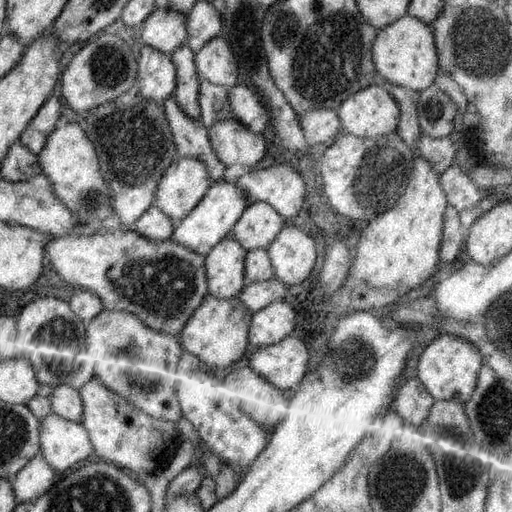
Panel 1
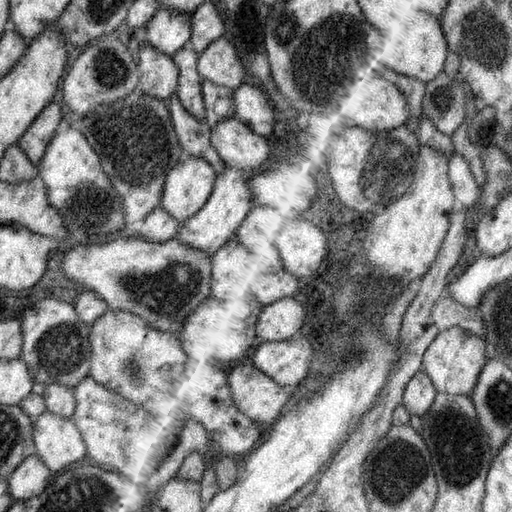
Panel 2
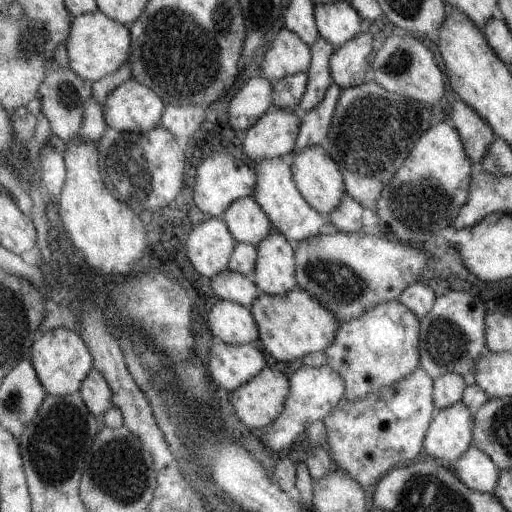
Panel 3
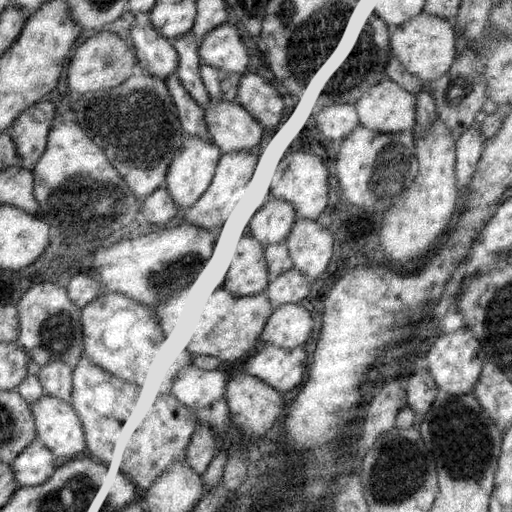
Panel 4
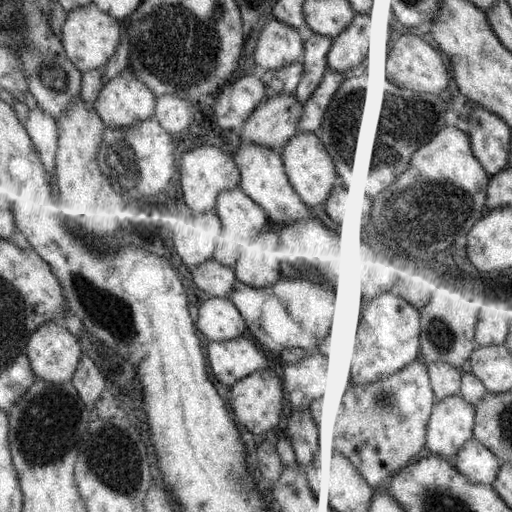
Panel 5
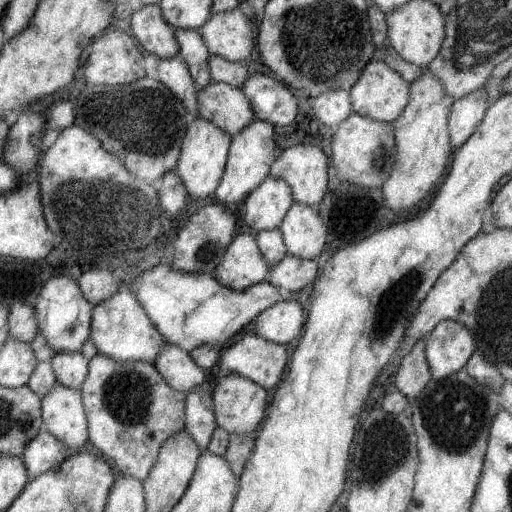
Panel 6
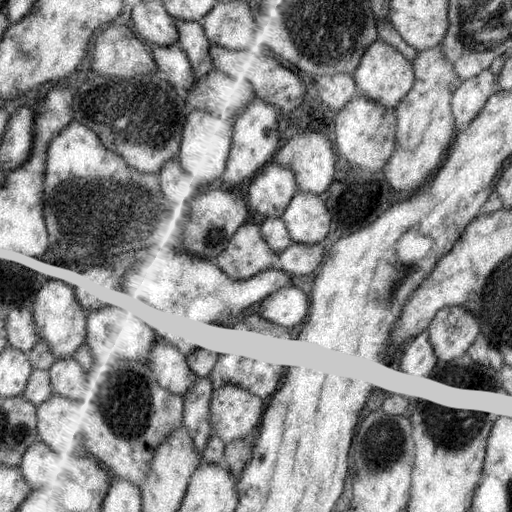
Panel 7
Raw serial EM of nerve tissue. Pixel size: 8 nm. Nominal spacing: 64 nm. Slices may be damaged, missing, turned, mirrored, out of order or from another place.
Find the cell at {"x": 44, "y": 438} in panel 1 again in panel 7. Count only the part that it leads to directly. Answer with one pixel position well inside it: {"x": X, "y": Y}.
{"x": 60, "y": 426}

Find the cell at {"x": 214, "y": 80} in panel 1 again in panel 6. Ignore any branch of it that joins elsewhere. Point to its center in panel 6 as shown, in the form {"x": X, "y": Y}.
{"x": 228, "y": 35}

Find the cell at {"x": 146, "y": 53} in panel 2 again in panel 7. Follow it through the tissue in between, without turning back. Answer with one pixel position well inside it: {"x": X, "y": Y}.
{"x": 153, "y": 24}

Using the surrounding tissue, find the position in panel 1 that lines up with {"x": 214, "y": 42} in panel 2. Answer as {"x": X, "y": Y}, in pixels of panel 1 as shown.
{"x": 212, "y": 37}

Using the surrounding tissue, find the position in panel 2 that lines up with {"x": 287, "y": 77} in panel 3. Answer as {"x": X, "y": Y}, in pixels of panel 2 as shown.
{"x": 222, "y": 81}

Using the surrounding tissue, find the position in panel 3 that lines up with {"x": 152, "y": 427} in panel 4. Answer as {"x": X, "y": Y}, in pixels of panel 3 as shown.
{"x": 363, "y": 425}

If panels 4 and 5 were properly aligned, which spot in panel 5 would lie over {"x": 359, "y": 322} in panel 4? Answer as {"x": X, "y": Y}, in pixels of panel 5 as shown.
{"x": 151, "y": 316}

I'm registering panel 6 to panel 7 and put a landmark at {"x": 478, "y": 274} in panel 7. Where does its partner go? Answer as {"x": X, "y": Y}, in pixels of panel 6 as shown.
{"x": 474, "y": 286}

